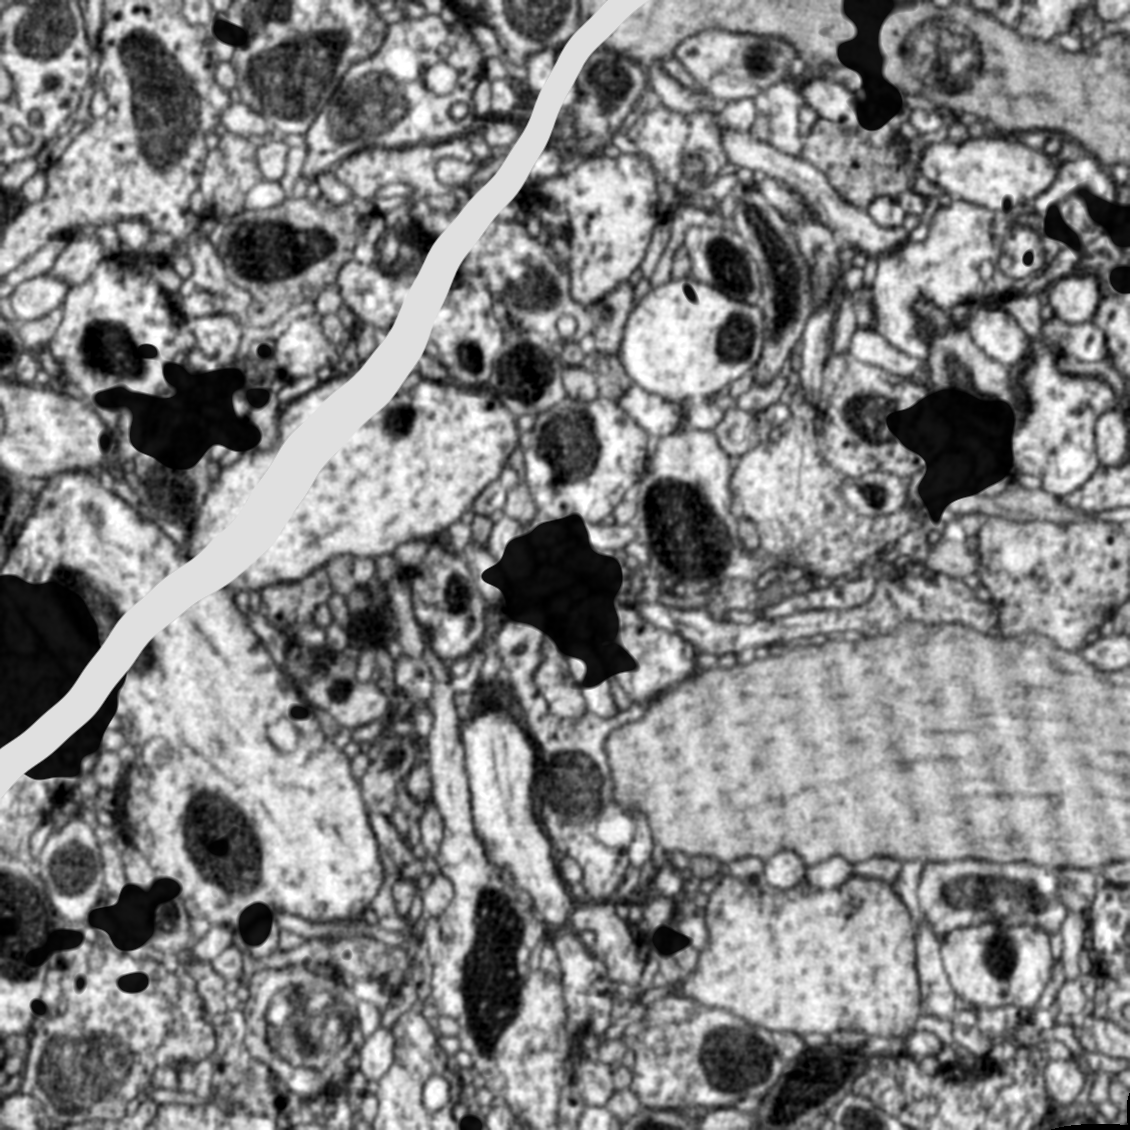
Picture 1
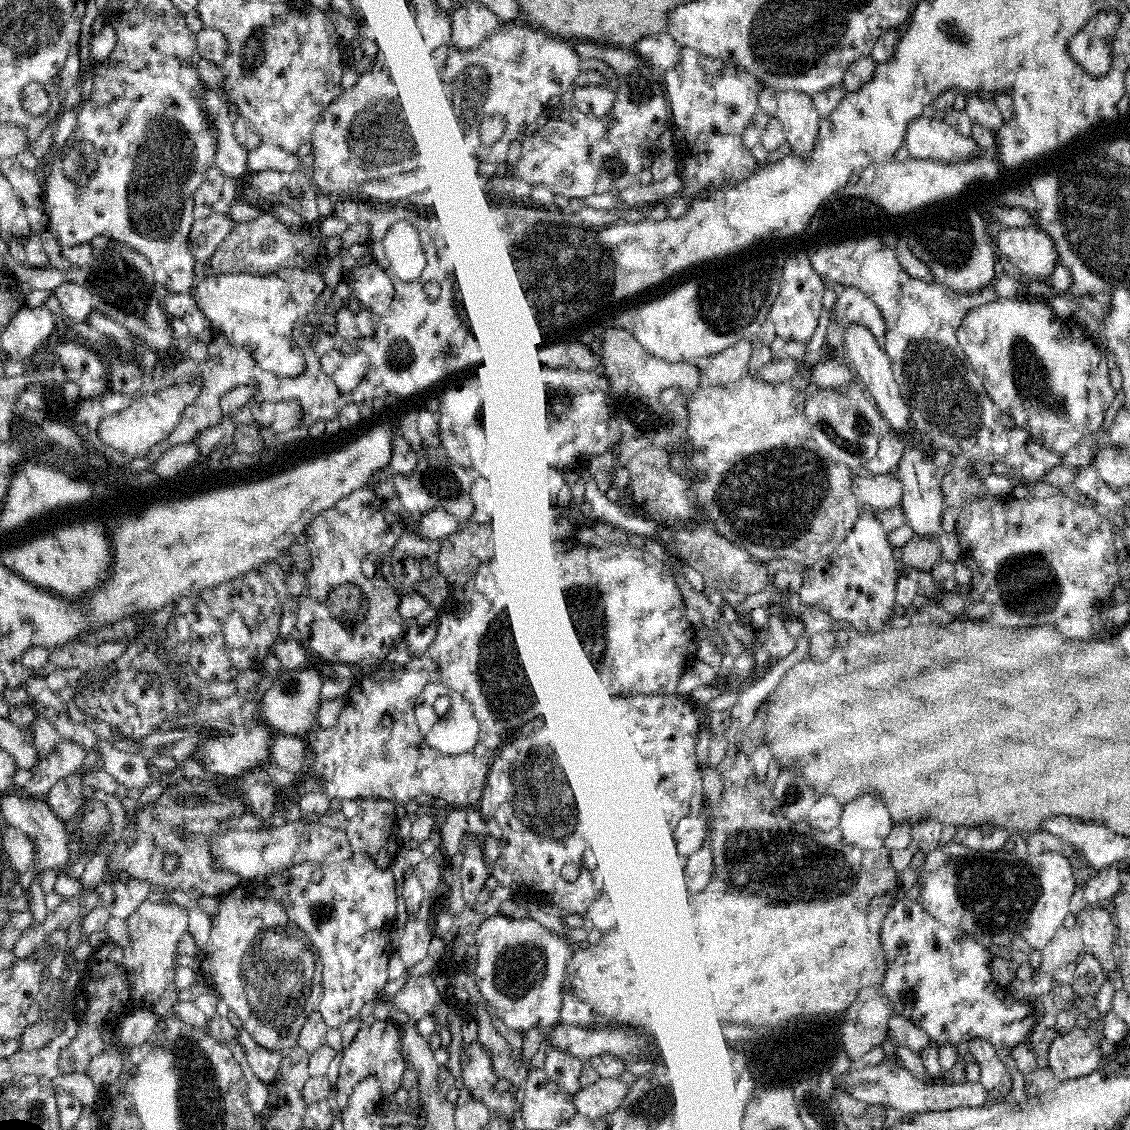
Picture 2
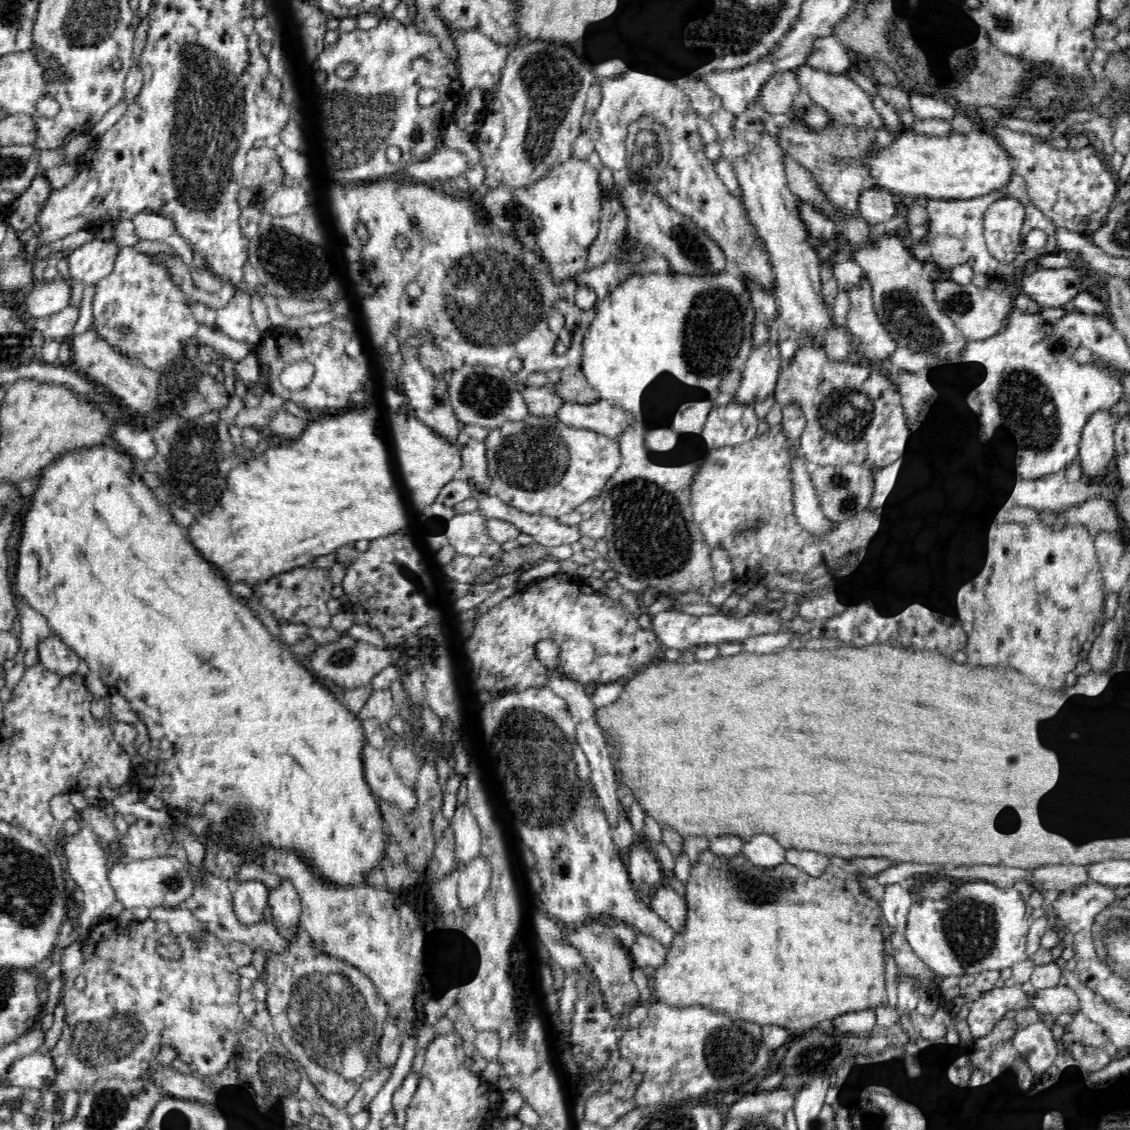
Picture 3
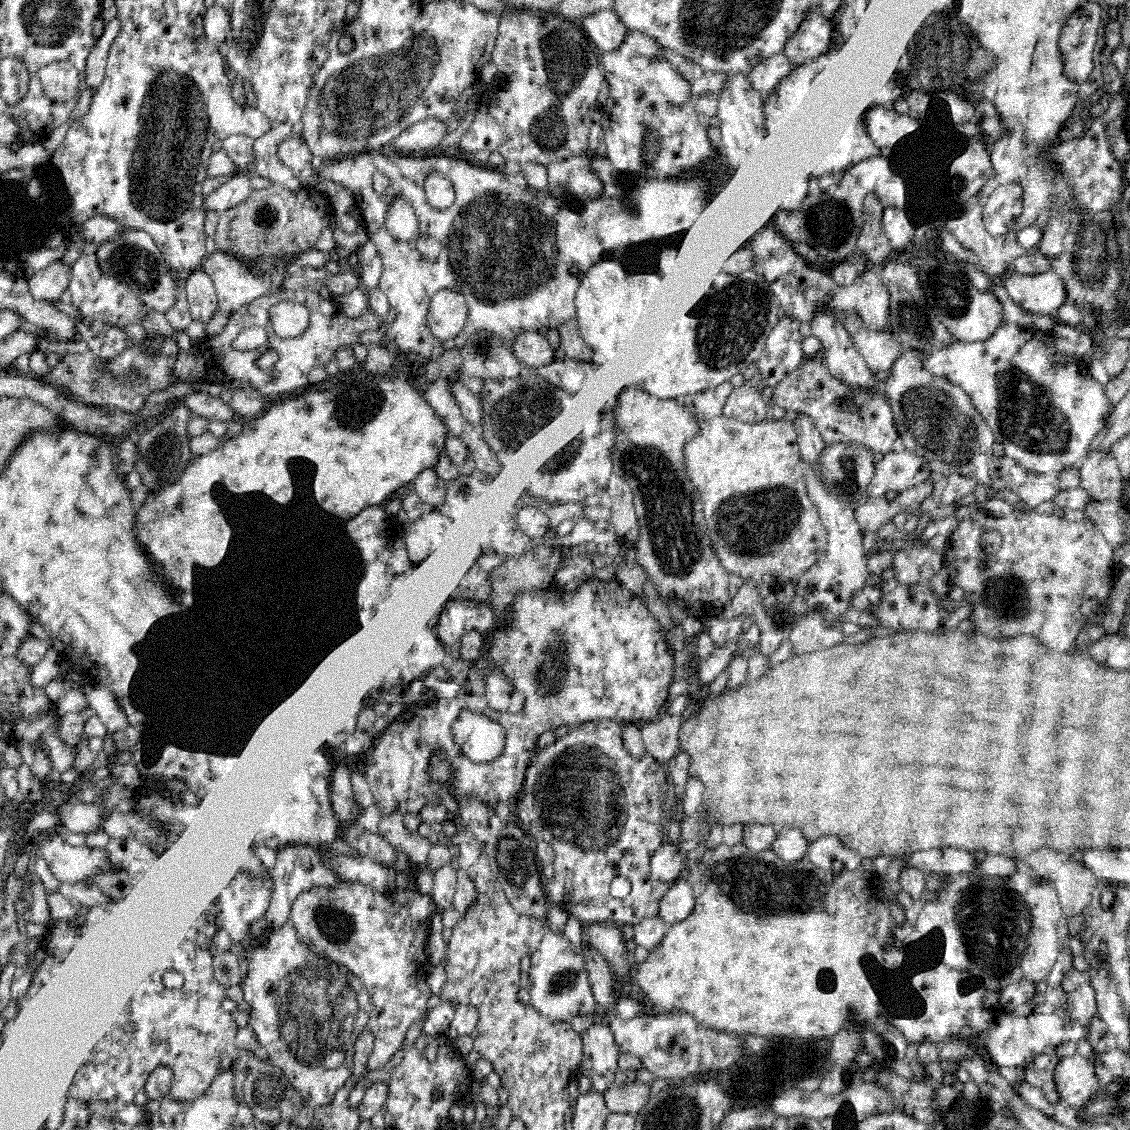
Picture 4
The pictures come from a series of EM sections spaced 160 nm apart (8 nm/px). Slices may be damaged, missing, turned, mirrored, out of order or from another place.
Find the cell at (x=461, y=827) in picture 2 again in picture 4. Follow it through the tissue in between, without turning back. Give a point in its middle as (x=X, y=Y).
(x=536, y=1060)

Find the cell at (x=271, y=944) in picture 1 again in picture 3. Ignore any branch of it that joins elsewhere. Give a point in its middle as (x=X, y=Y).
(x=285, y=903)

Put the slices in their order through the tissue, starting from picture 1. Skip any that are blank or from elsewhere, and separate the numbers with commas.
1, 3, 4, 2

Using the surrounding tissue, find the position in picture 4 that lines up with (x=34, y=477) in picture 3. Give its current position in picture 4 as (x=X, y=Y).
(x=10, y=480)

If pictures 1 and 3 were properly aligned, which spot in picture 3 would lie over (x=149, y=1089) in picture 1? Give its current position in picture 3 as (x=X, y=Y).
(x=171, y=1061)

